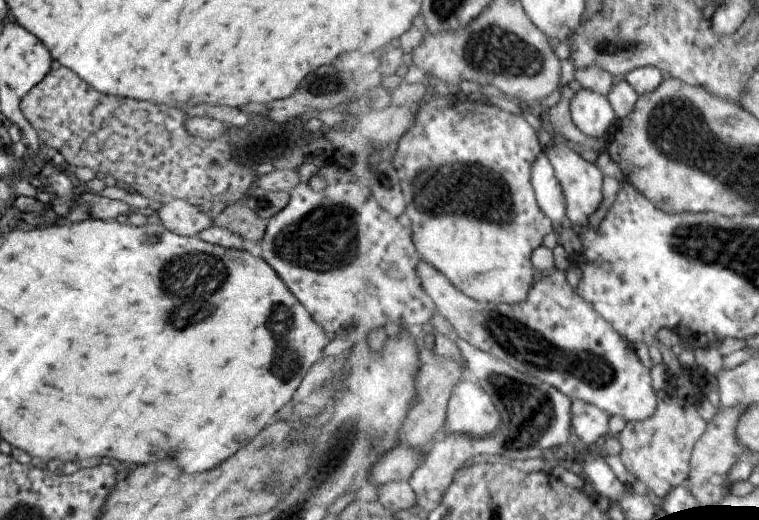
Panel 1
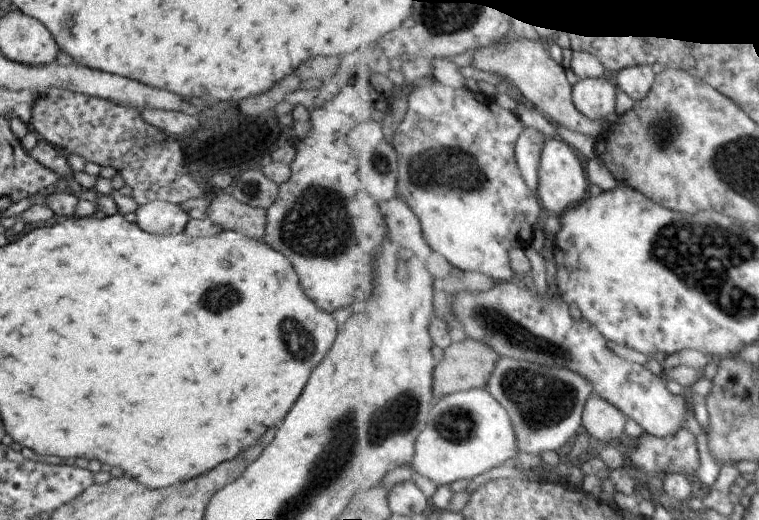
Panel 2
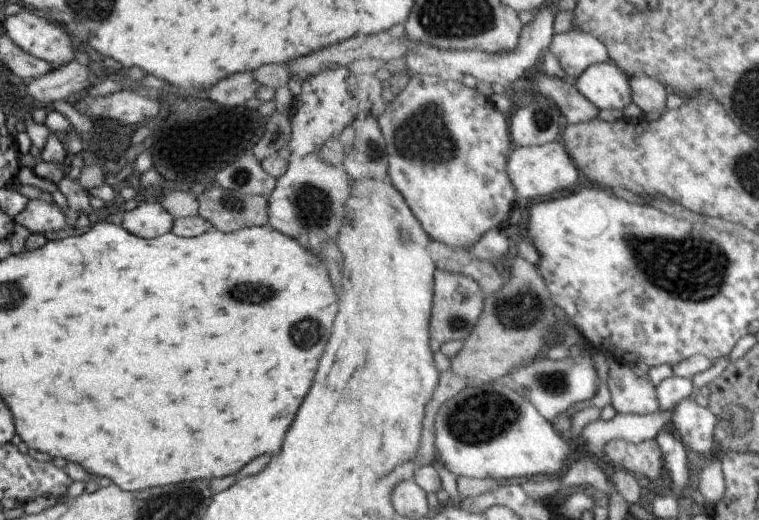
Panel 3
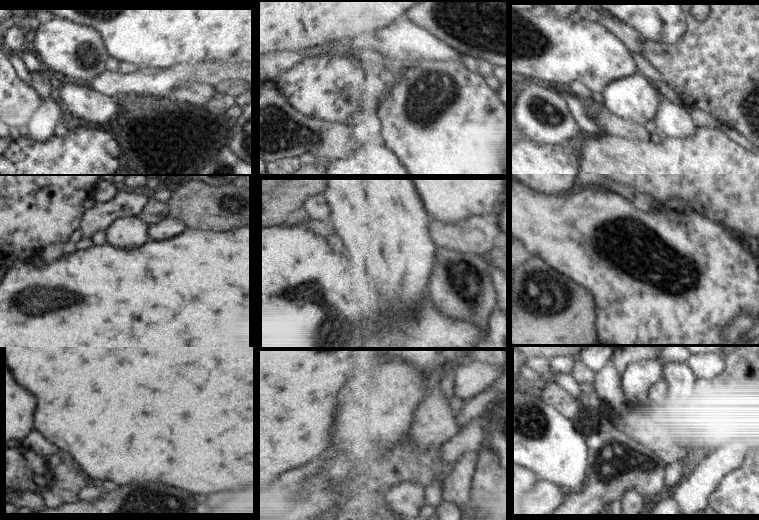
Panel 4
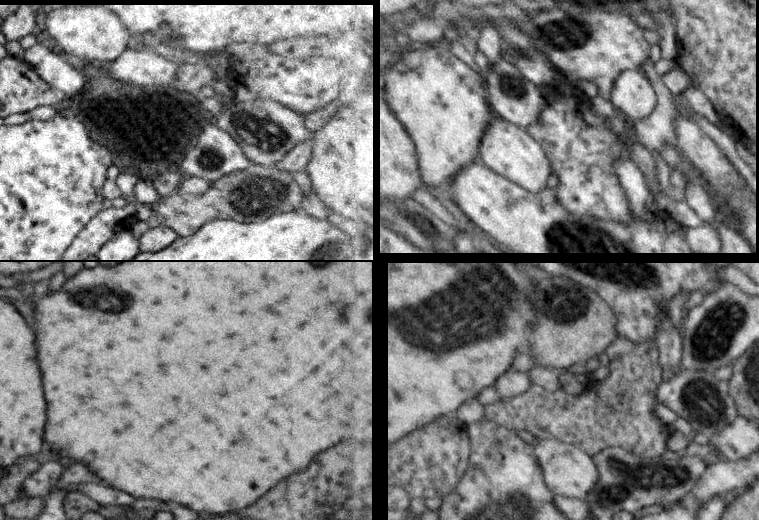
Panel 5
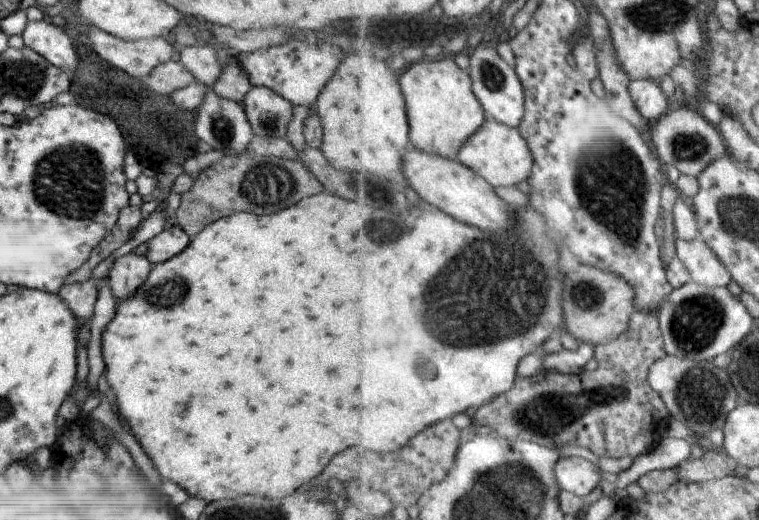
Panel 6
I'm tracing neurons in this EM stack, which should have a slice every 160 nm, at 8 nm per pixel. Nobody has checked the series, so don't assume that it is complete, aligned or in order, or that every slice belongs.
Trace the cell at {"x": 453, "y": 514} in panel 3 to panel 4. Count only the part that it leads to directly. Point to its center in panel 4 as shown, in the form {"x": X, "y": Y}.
{"x": 547, "y": 497}

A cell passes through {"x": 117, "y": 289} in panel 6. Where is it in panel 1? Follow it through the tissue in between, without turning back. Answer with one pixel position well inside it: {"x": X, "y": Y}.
{"x": 180, "y": 218}

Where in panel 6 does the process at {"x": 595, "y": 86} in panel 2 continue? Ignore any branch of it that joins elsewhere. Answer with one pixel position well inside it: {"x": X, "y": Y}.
{"x": 650, "y": 99}

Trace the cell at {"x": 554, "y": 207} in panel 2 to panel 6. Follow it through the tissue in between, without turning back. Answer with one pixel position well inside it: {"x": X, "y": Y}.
{"x": 499, "y": 153}

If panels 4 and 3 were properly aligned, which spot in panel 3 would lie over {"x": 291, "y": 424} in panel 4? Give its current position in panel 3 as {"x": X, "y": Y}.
{"x": 285, "y": 420}

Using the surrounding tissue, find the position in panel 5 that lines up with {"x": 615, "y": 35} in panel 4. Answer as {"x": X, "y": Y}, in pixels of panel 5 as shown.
{"x": 606, "y": 24}

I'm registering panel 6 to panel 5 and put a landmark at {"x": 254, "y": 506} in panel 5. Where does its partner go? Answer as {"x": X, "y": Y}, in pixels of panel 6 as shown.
{"x": 262, "y": 505}

